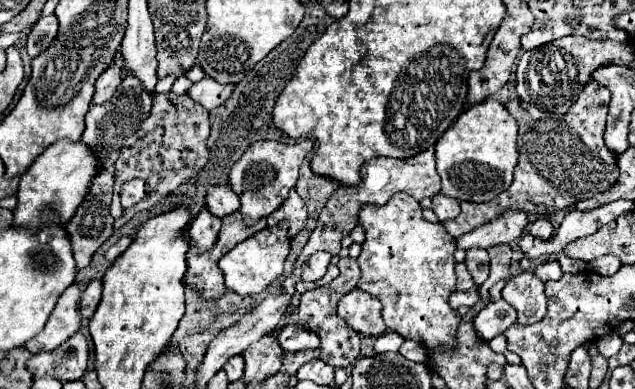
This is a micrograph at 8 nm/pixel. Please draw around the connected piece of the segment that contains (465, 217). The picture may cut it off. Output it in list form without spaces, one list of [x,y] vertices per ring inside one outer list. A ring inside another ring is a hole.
[[[590,81],[578,101],[566,113],[546,113],[522,99],[510,101],[506,105],[508,113],[518,123],[518,165],[514,169],[512,185],[502,191],[496,199],[488,203],[462,203],[458,217],[444,223],[452,237],[460,237],[484,223],[494,221],[500,213],[508,209],[534,211],[536,215],[556,215],[560,211],[570,211],[578,201],[590,199],[598,193],[608,191],[618,175],[618,157],[608,151],[604,143],[604,123],[608,113],[610,95],[606,87]]]

